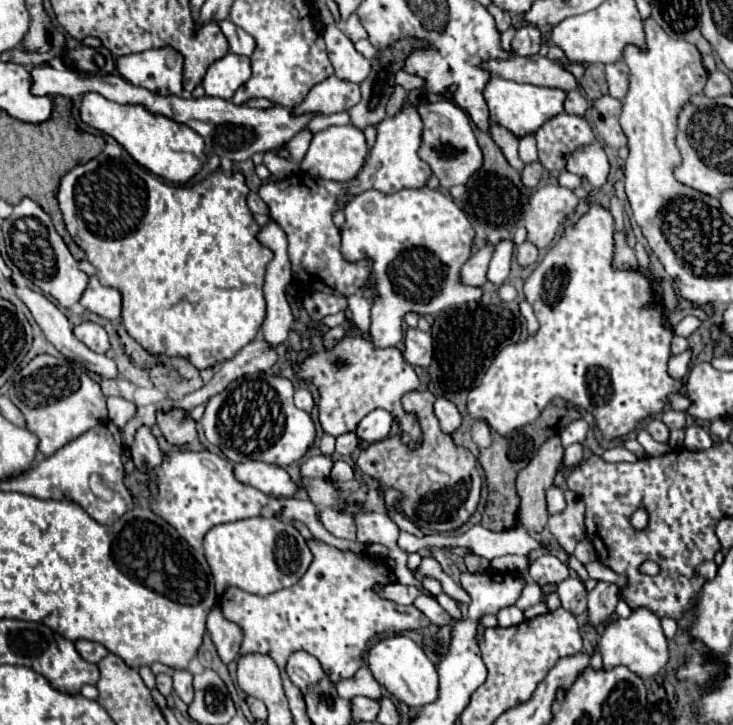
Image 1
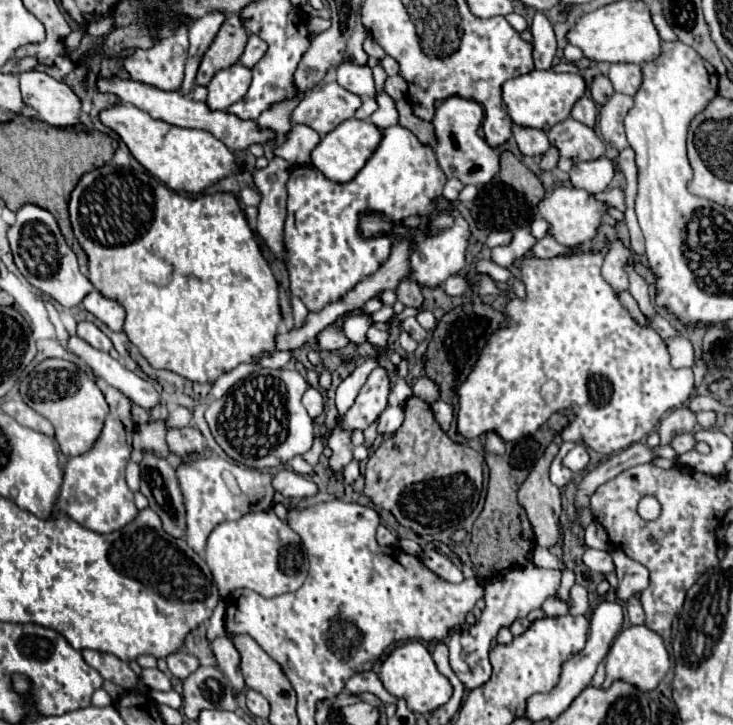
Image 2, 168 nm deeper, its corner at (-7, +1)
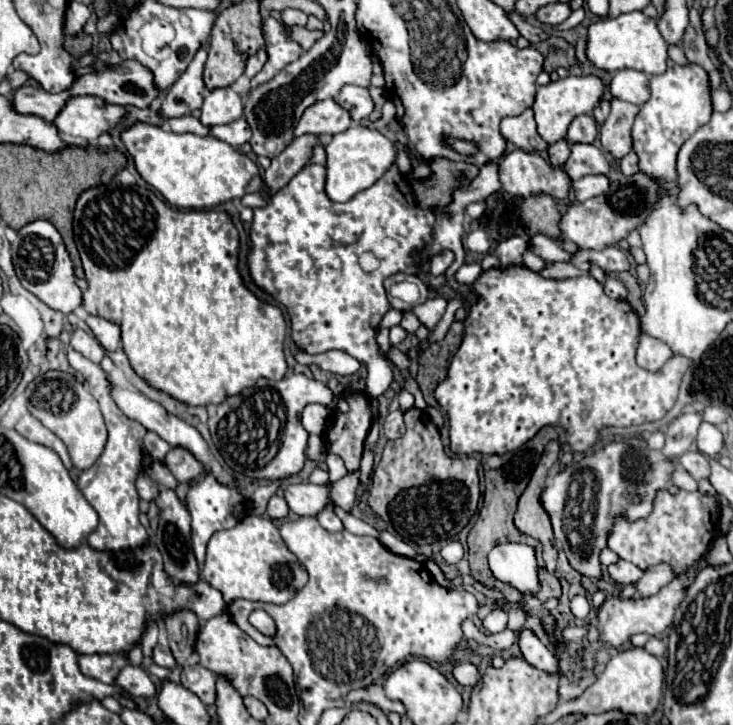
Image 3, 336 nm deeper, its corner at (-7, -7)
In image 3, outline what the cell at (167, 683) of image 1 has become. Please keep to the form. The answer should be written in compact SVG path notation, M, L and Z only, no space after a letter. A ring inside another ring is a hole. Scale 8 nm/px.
M140 666L122 668L118 672L118 676L116 676L116 684L134 698L138 698L138 696L154 696L156 694L156 686L154 686L152 678Z

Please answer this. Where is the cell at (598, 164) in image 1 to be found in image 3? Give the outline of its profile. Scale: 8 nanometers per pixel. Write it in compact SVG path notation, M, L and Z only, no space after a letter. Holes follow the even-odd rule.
M586 176L586 178L572 182L572 188L574 188L578 202L584 202L588 198L594 198L594 196L606 192L608 186L610 186L610 182L606 176Z

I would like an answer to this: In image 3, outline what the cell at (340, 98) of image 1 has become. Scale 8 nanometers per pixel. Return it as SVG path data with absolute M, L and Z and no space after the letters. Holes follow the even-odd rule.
M322 100L306 110L294 130L296 136L302 134L318 134L318 136L334 136L344 132L352 124L350 114L338 106L334 100Z

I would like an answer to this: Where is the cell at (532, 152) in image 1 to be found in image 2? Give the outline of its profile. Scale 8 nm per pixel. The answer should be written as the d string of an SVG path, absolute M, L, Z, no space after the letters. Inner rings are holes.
M514 126L512 134L514 134L514 138L518 142L518 148L524 156L542 156L550 148L546 132L542 132L542 130Z

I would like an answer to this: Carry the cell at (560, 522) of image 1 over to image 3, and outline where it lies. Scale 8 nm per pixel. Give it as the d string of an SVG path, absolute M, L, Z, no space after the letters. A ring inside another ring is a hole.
M698 412L680 414L666 430L664 454L666 456L682 456L684 452L688 452L692 442L696 440L700 424L702 424L702 414L698 414Z

